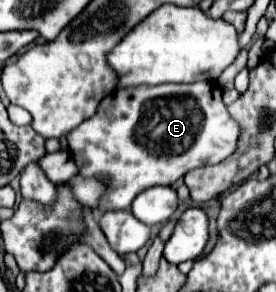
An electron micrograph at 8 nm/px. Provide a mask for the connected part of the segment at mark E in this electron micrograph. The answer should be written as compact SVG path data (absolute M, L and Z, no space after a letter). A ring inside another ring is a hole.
M197 81L189 85L139 85L119 89L107 95L99 103L97 113L73 129L67 135L67 141L69 155L79 167L79 175L95 177L105 185L105 191L97 205L97 211L105 213L113 209L129 209L131 201L149 187L173 185L191 169L221 163L237 149L239 137L241 125L229 115L227 107L223 105L219 85Z

